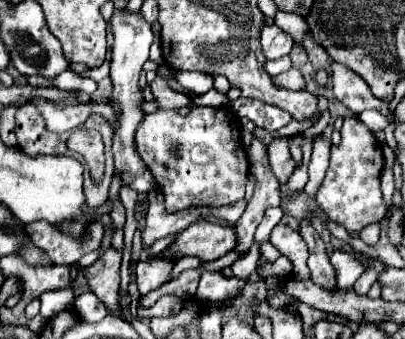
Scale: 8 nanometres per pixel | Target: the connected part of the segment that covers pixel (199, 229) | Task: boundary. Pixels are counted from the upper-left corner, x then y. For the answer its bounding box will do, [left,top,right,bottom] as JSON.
[168,221,236,263]

